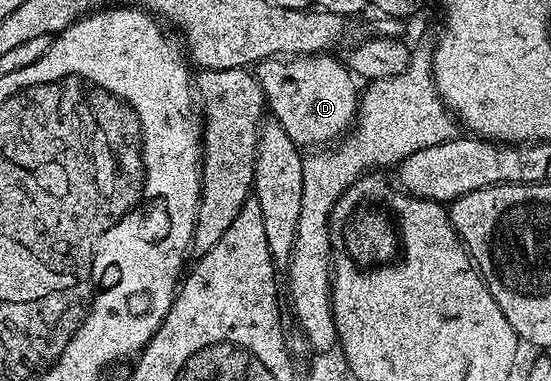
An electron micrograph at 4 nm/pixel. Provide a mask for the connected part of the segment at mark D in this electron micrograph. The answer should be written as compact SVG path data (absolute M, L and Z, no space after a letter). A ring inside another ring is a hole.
M331 54L270 56L264 60L258 60L253 65L255 77L263 91L263 99L270 115L285 128L285 133L300 149L315 150L320 146L330 145L338 141L354 125L359 107L357 88L355 92L357 80L342 59L334 60L333 57L334 55Z

